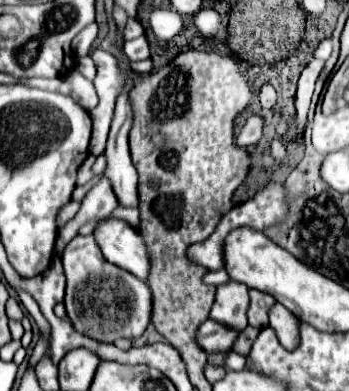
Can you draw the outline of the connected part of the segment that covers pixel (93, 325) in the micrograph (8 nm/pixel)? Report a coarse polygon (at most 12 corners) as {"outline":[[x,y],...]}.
{"outline":[[93,236],[63,250],[71,324],[101,342],[137,338],[151,290]]}

